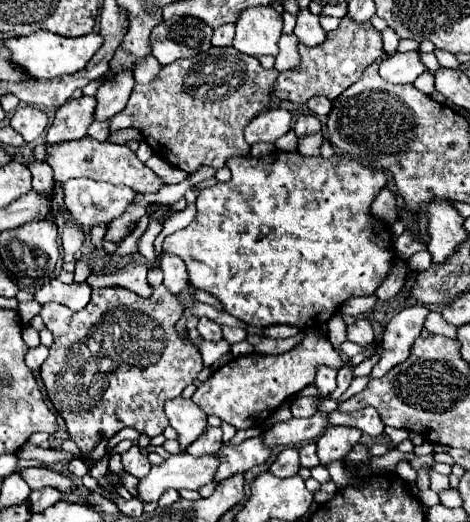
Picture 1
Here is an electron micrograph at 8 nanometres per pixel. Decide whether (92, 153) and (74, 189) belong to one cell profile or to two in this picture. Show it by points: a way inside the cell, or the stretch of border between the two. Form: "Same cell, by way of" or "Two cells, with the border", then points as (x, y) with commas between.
Two cells, with the border (60, 185), (71, 178), (90, 178), (91, 180), (128, 186), (137, 193)

